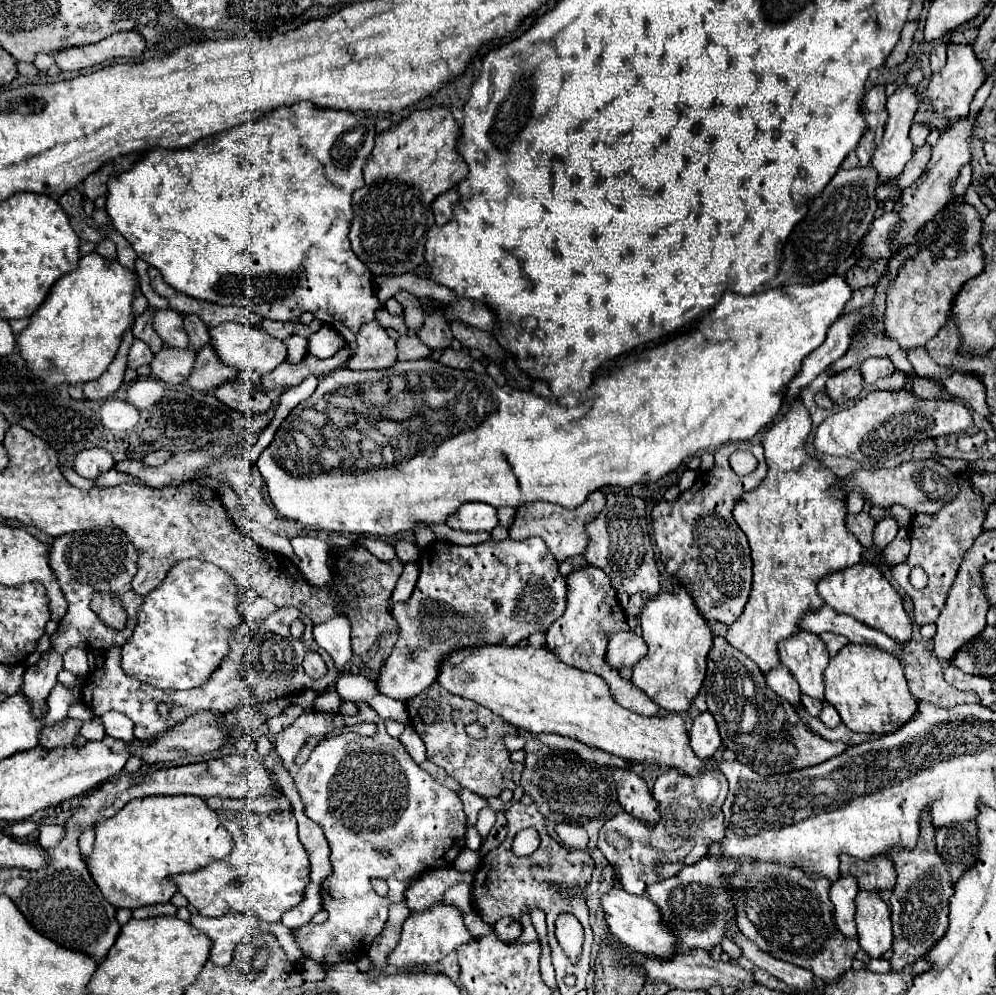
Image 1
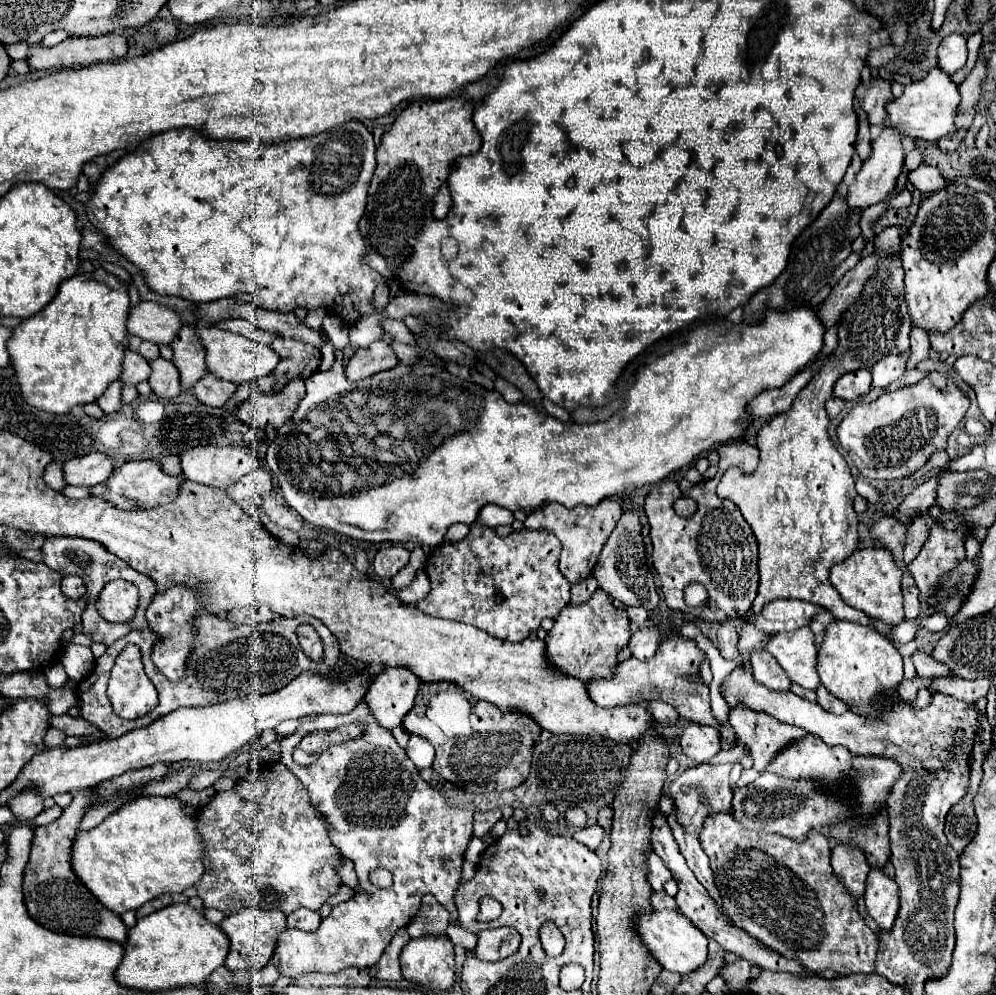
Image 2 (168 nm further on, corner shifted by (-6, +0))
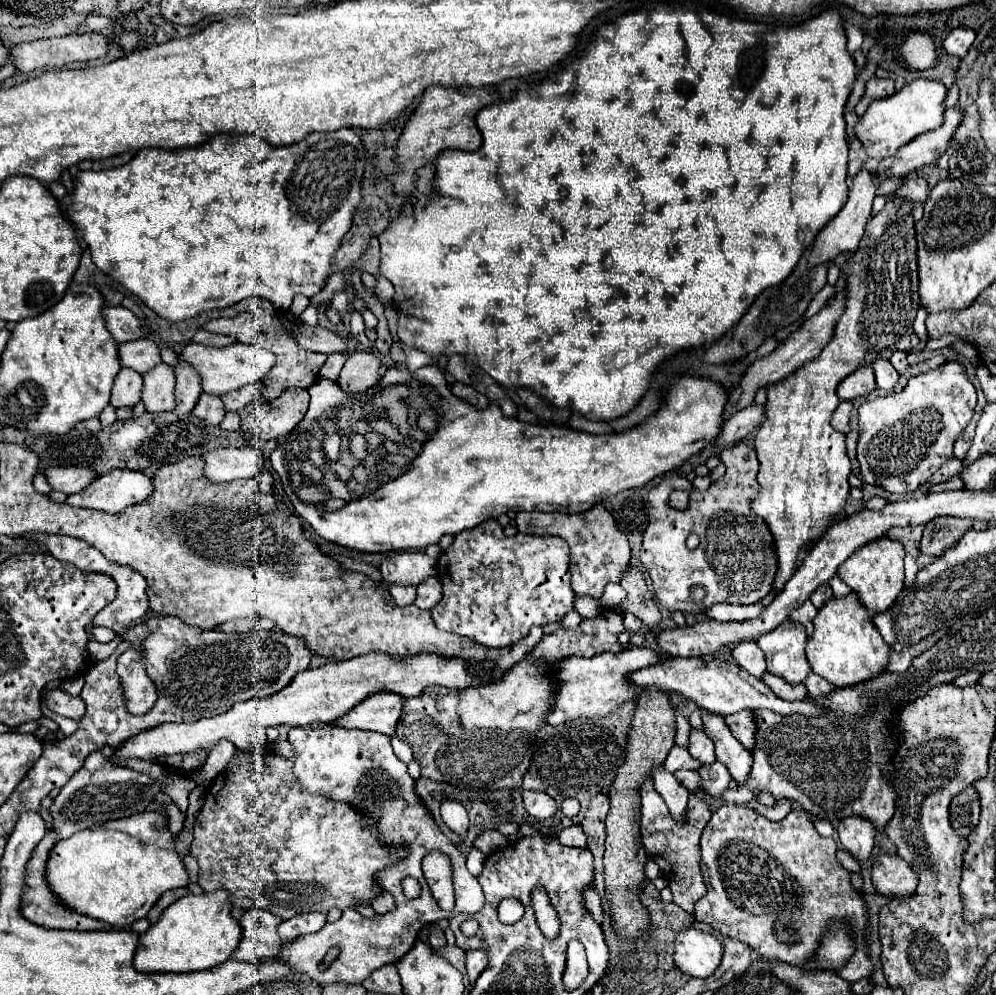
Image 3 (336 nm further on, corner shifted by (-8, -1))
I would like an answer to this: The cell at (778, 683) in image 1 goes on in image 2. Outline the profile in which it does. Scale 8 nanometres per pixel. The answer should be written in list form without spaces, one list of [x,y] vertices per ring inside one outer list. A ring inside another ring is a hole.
[[[754,650],[748,658],[752,666],[752,674],[756,682],[764,684],[770,690],[788,690],[792,682],[788,682],[788,676],[784,676],[784,670],[774,662],[774,658],[766,650]]]

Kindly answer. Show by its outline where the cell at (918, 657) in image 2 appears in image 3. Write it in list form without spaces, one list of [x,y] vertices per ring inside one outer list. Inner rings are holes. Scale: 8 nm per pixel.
[[[892,651],[890,653],[890,663],[888,663],[888,671],[894,671],[894,673],[904,673],[908,671],[908,667],[912,667],[912,655],[908,651],[902,651],[902,653],[896,653]]]

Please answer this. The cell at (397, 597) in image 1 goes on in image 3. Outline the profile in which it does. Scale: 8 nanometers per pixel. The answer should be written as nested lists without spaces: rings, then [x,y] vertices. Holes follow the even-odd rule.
[[[434,575],[430,577],[426,583],[418,585],[418,597],[416,597],[416,605],[420,609],[432,609],[438,601],[442,599],[442,583],[440,579]]]

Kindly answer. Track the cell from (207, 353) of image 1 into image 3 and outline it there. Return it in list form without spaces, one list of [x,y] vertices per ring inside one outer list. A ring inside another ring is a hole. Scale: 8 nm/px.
[[[202,393],[192,413],[196,417],[212,423],[212,425],[218,425],[224,419],[226,409],[224,409],[224,403],[222,403],[222,399],[218,395],[206,395],[206,393]]]

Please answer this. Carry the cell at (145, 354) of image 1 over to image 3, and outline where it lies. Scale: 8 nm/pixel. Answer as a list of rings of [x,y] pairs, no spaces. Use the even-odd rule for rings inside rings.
[[[122,367],[116,375],[110,403],[114,407],[136,405],[140,401],[140,393],[142,393],[142,375],[138,375],[136,371],[130,371],[128,367]]]

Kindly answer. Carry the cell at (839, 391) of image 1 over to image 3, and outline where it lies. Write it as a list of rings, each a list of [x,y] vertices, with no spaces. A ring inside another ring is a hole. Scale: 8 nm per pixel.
[[[860,367],[858,371],[854,371],[850,377],[846,377],[840,385],[838,385],[838,397],[844,399],[858,399],[858,397],[866,397],[876,389],[876,381],[874,381],[874,373],[872,367]]]

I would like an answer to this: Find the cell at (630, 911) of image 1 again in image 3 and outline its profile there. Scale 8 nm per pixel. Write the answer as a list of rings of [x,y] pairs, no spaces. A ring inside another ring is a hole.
[[[686,927],[676,933],[674,965],[688,977],[710,977],[722,959],[722,945],[708,933],[696,927]]]

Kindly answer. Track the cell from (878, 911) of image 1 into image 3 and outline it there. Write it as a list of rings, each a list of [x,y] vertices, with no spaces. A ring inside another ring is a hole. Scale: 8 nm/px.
[[[878,855],[872,865],[872,883],[882,897],[908,899],[916,891],[918,877],[898,855]]]

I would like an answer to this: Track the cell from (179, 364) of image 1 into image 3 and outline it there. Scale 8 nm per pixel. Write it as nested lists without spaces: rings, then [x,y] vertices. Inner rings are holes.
[[[160,363],[144,375],[142,401],[152,413],[174,409],[174,369],[170,365]]]

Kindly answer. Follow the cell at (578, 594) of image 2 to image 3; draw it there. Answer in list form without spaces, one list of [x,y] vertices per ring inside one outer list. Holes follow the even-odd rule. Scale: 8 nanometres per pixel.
[[[576,597],[574,609],[580,613],[580,617],[596,617],[602,611],[602,603],[596,597]]]

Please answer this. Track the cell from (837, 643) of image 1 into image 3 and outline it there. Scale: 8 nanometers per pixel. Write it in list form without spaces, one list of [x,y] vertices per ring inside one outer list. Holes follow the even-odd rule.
[[[806,601],[802,607],[798,607],[798,609],[790,615],[790,619],[796,621],[796,623],[802,623],[802,625],[806,627],[806,633],[812,635],[812,629],[814,629],[812,621],[814,621],[816,615],[818,615],[818,609],[816,609],[810,601]]]

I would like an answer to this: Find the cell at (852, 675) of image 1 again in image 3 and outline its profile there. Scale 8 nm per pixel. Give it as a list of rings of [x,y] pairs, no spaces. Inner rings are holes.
[[[852,593],[842,599],[830,599],[826,607],[818,611],[818,617],[814,619],[814,633],[806,645],[806,657],[812,665],[812,671],[824,677],[828,683],[836,687],[854,687],[886,673],[890,645],[874,627],[866,607],[858,601],[856,593]]]

